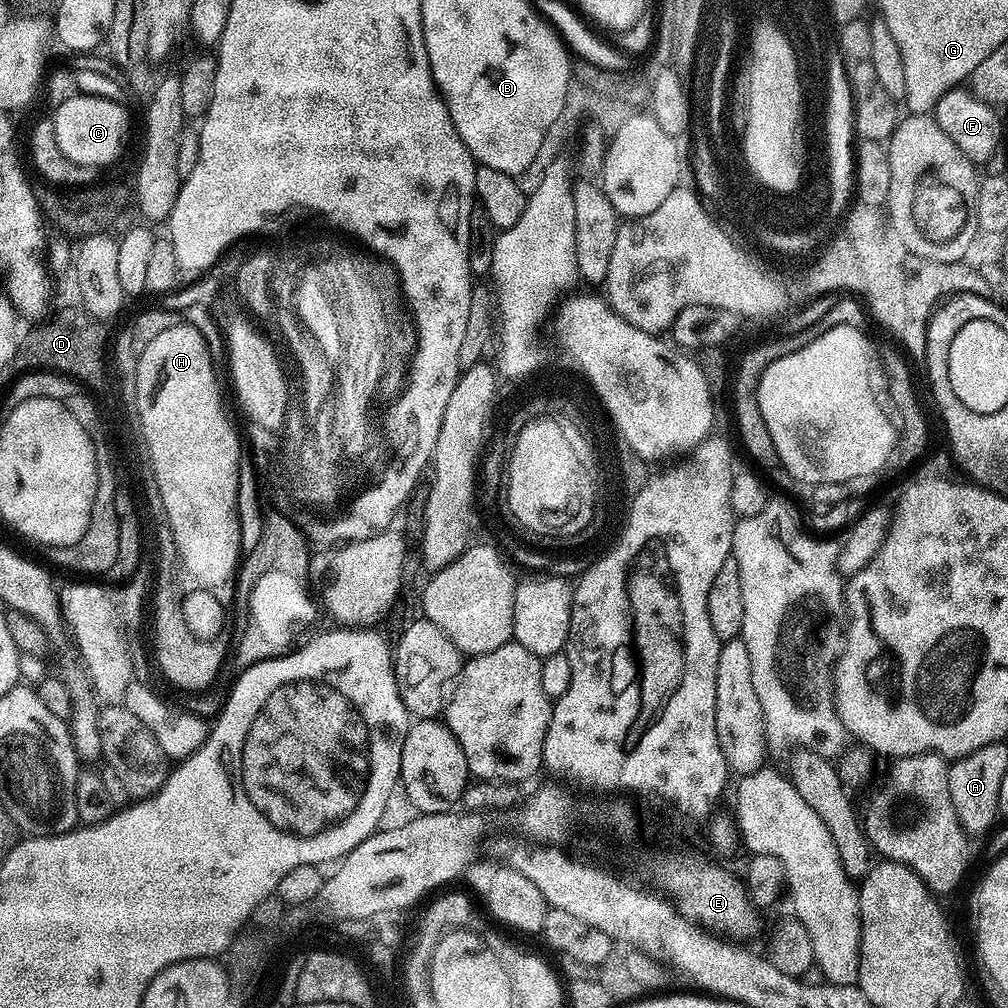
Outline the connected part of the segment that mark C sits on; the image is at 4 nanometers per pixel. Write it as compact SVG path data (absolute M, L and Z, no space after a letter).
M79 94L66 102L55 105L54 112L56 113L51 119L54 122L54 134L58 134L58 147L62 149L62 154L66 154L70 162L78 162L82 166L94 166L97 170L104 170L107 164L114 163L124 148L124 135L128 132L128 116L124 110L126 110L124 104L113 100Z

